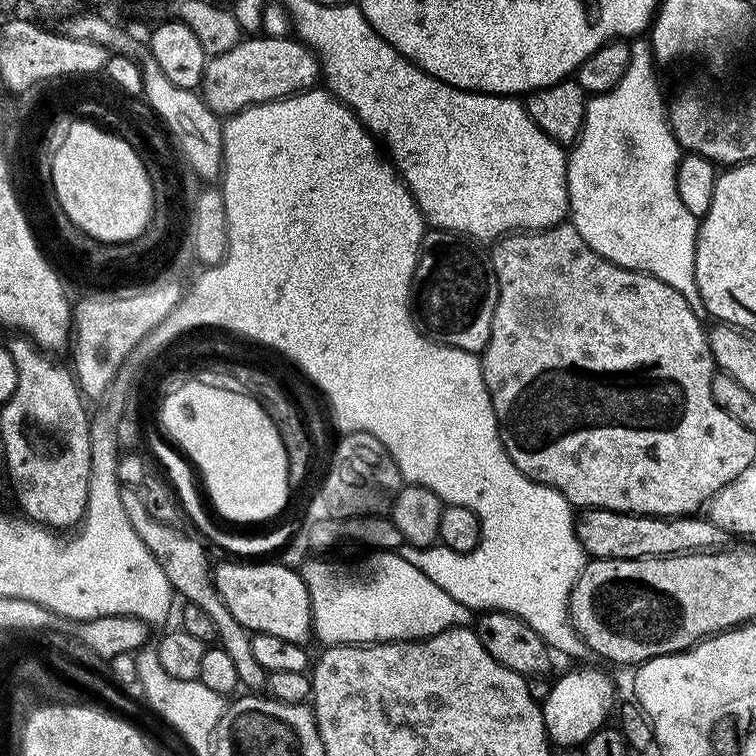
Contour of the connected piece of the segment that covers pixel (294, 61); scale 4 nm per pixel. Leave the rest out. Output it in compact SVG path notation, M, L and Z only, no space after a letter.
M264 34L259 38L241 39L226 54L211 57L204 70L202 84L205 89L208 87L206 103L209 108L228 108L229 113L234 113L252 104L282 100L297 92L315 89L321 80L320 58L307 44L296 38Z

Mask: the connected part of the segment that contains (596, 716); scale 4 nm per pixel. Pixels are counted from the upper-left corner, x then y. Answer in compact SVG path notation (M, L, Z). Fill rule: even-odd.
M576 666L573 672L551 681L550 694L542 702L544 728L553 745L574 748L587 744L598 729L605 727L608 711L617 703L616 688L612 680L600 668ZM616 700L616 701L615 701Z

